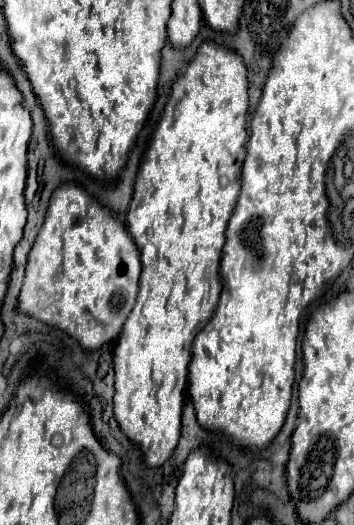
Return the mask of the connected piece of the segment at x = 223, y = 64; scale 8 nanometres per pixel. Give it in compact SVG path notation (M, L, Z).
M202 44L198 56L172 86L170 100L152 134L144 162L140 164L134 198L126 214L128 232L140 250L142 274L136 306L126 318L114 350L114 416L120 430L140 448L144 462L152 468L162 466L176 450L192 342L218 306L224 232L238 200L238 178L246 158L246 108L248 84L242 58L218 44Z

